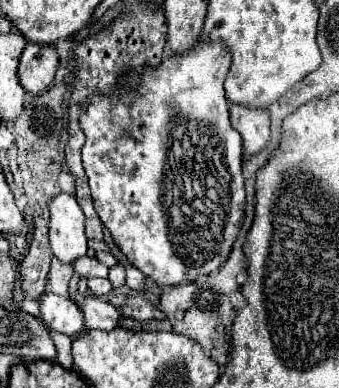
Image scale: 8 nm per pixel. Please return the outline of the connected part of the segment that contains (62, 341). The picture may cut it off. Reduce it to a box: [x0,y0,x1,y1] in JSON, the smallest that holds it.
[51,330,74,370]

